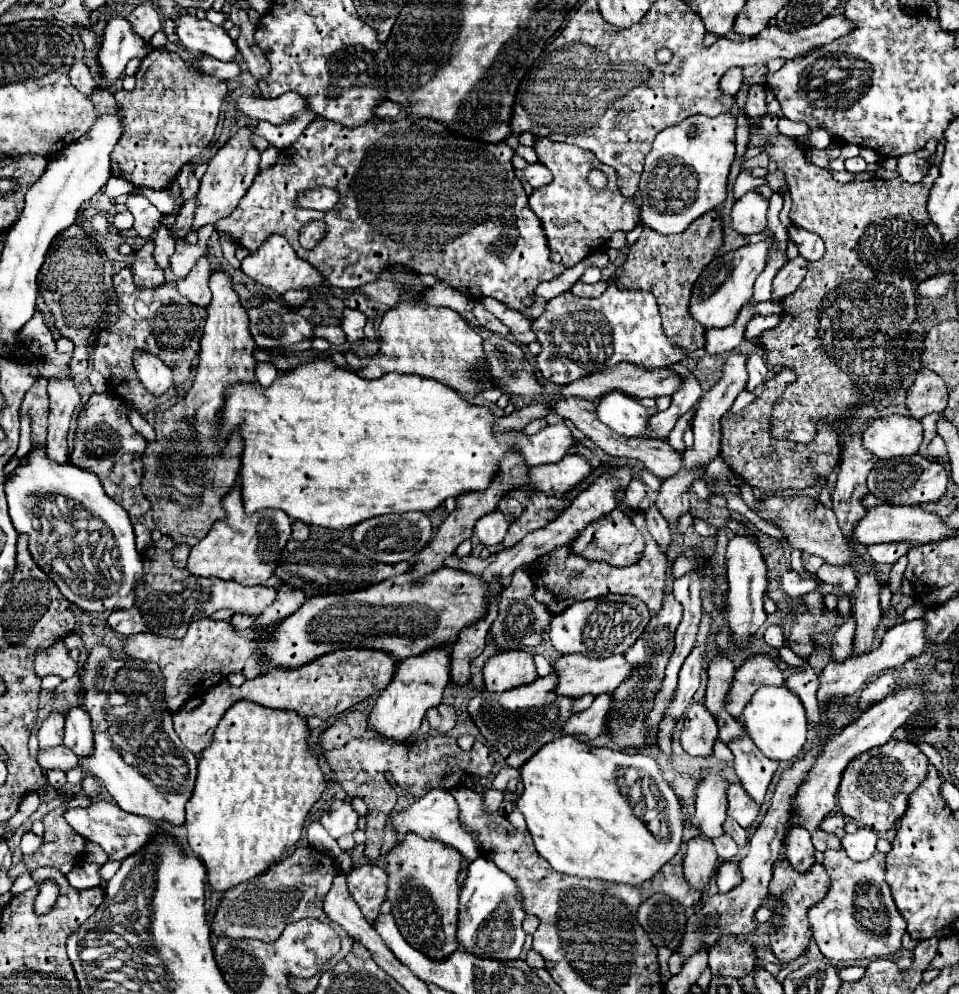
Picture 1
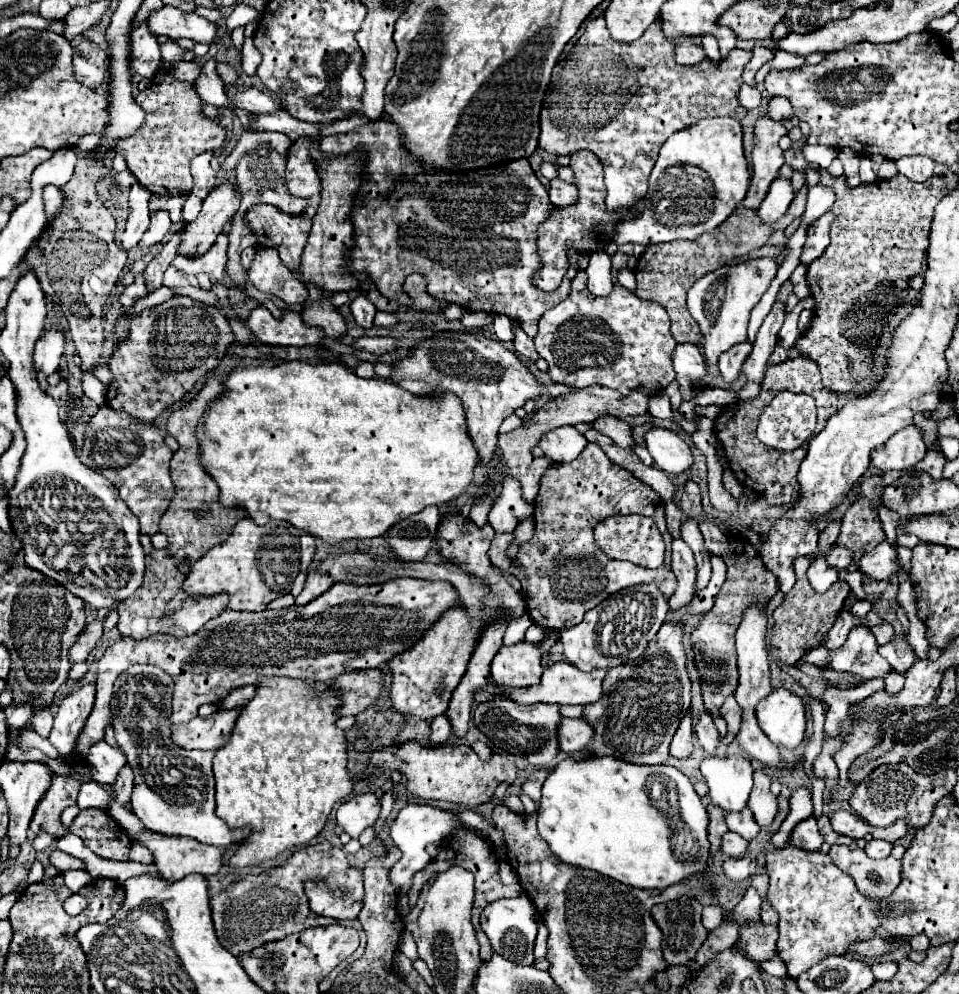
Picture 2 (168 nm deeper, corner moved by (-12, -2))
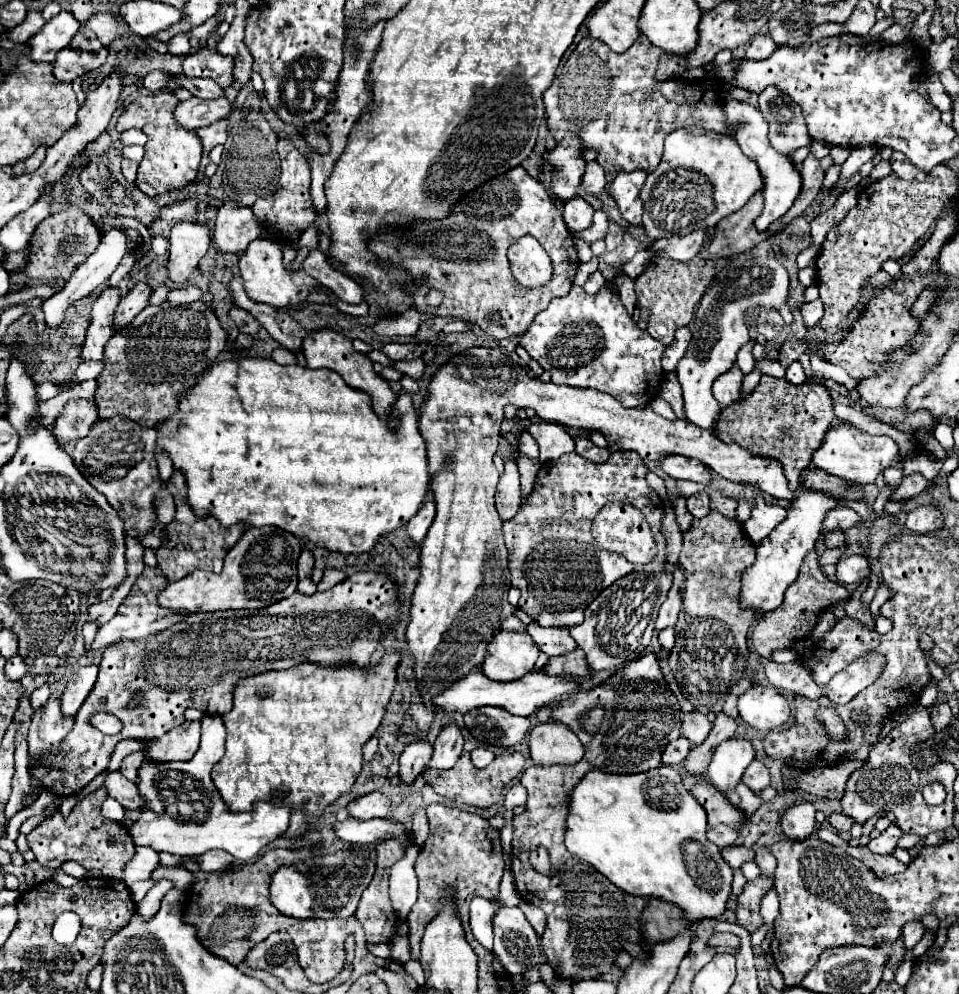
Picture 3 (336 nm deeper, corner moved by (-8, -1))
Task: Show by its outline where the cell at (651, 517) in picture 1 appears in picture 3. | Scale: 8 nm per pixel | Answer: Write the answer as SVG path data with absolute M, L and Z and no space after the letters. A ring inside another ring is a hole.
M675 565L675 581L673 581L673 587L667 595L667 601L661 605L659 609L659 617L655 621L655 631L663 631L667 627L673 627L677 623L677 615L681 611L681 583L685 583L685 575L681 573L681 567Z

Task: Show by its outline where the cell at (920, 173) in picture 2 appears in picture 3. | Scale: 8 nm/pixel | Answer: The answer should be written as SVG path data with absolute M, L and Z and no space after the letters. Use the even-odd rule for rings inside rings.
M897 151L891 157L891 165L893 165L893 171L905 181L923 181L927 177L925 171L917 169L909 159L905 159L905 155L901 155Z

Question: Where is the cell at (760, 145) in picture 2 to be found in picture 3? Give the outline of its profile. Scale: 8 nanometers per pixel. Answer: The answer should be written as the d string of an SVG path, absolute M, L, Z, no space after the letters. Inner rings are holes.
M761 191L753 195L753 199L735 211L733 215L723 217L717 227L713 229L713 237L709 243L705 243L699 251L701 259L721 259L721 257L731 257L745 253L753 247L757 247L761 241L770 238L768 233L759 233L753 227L753 221L757 215L761 215Z

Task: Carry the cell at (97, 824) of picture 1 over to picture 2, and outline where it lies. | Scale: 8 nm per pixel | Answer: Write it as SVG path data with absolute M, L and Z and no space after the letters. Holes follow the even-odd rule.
M143 830L141 836L131 838L133 844L143 844L151 850L153 854L153 864L159 868L161 876L165 880L181 880L187 874L203 874L203 876L211 876L217 874L217 870L225 864L223 862L223 848L217 846L209 846L209 844L201 844L199 840L193 838L179 838L179 836L165 836L165 834L157 834L151 830Z

